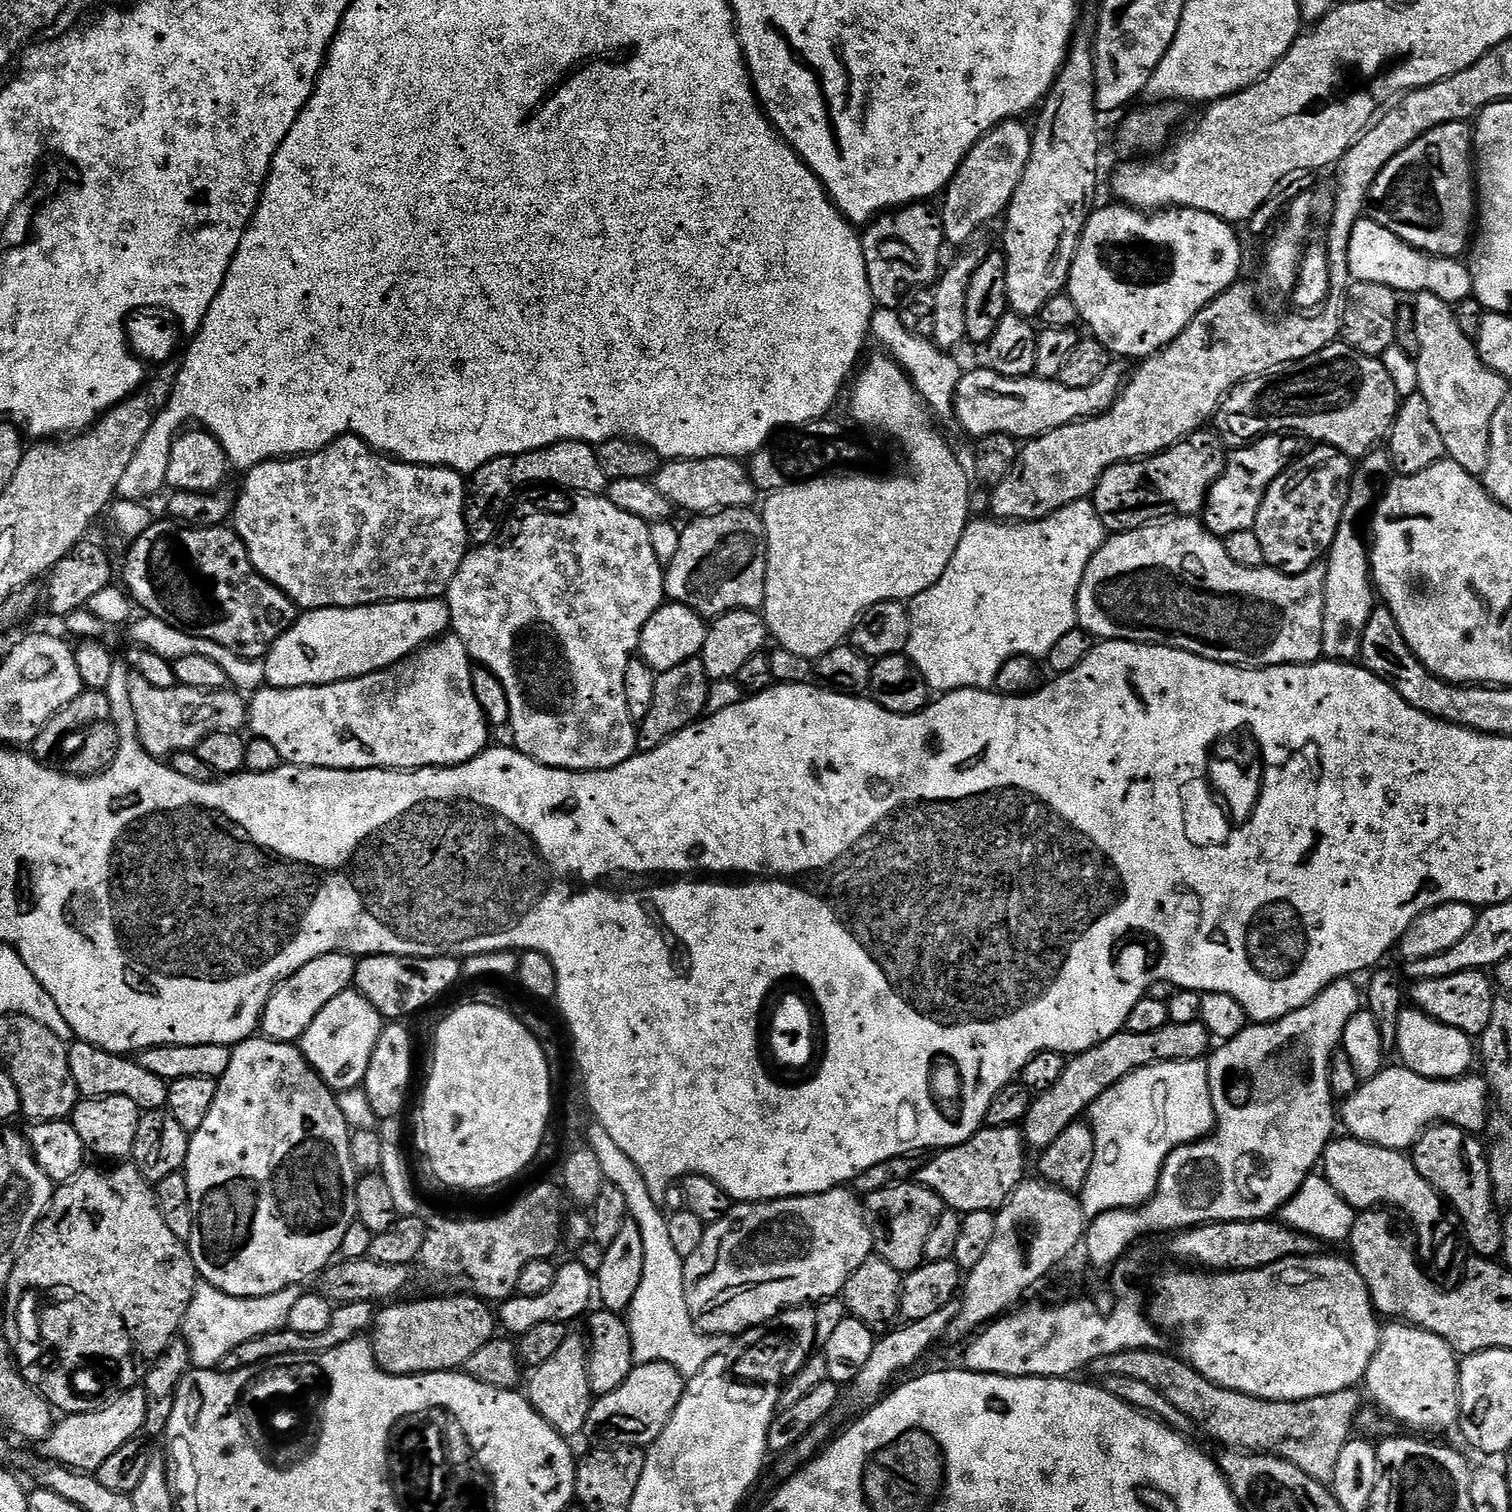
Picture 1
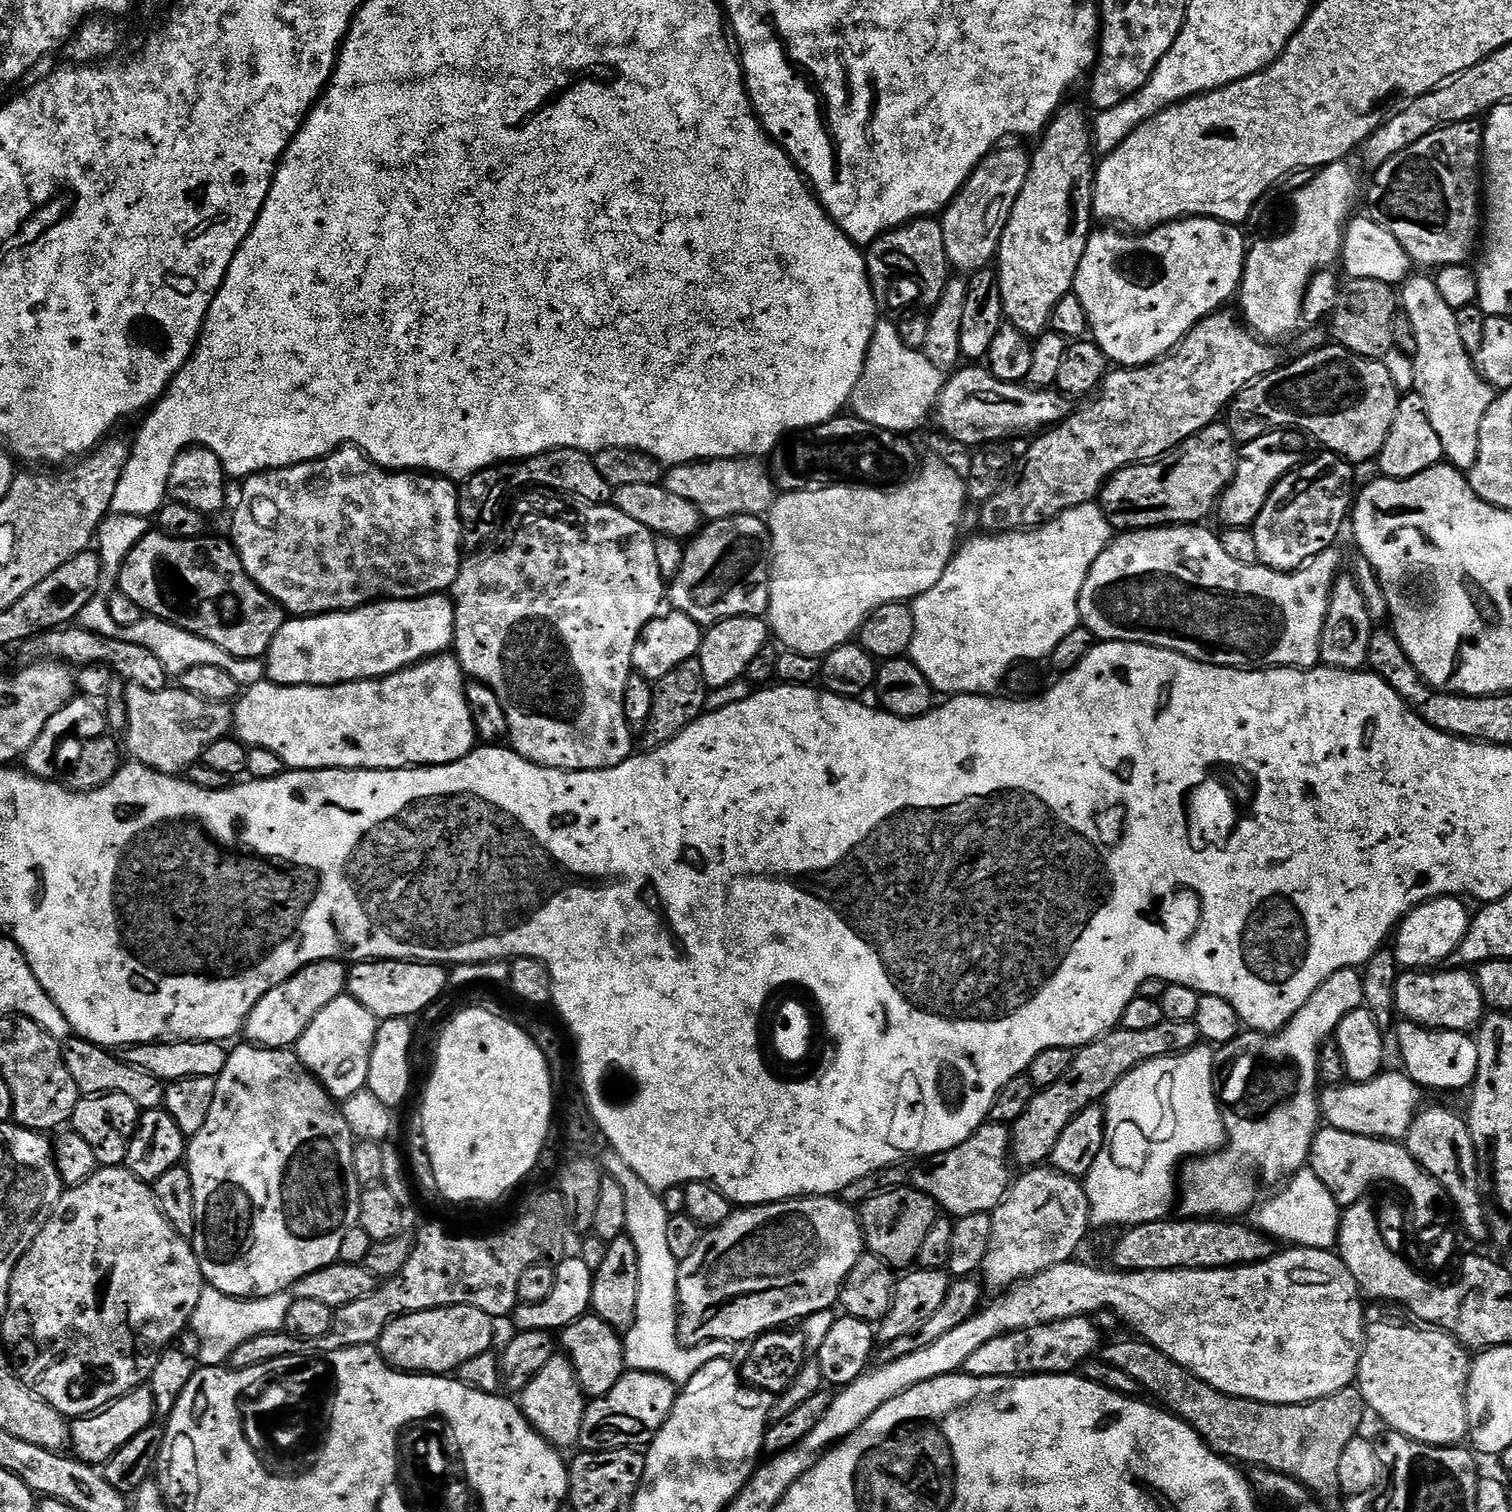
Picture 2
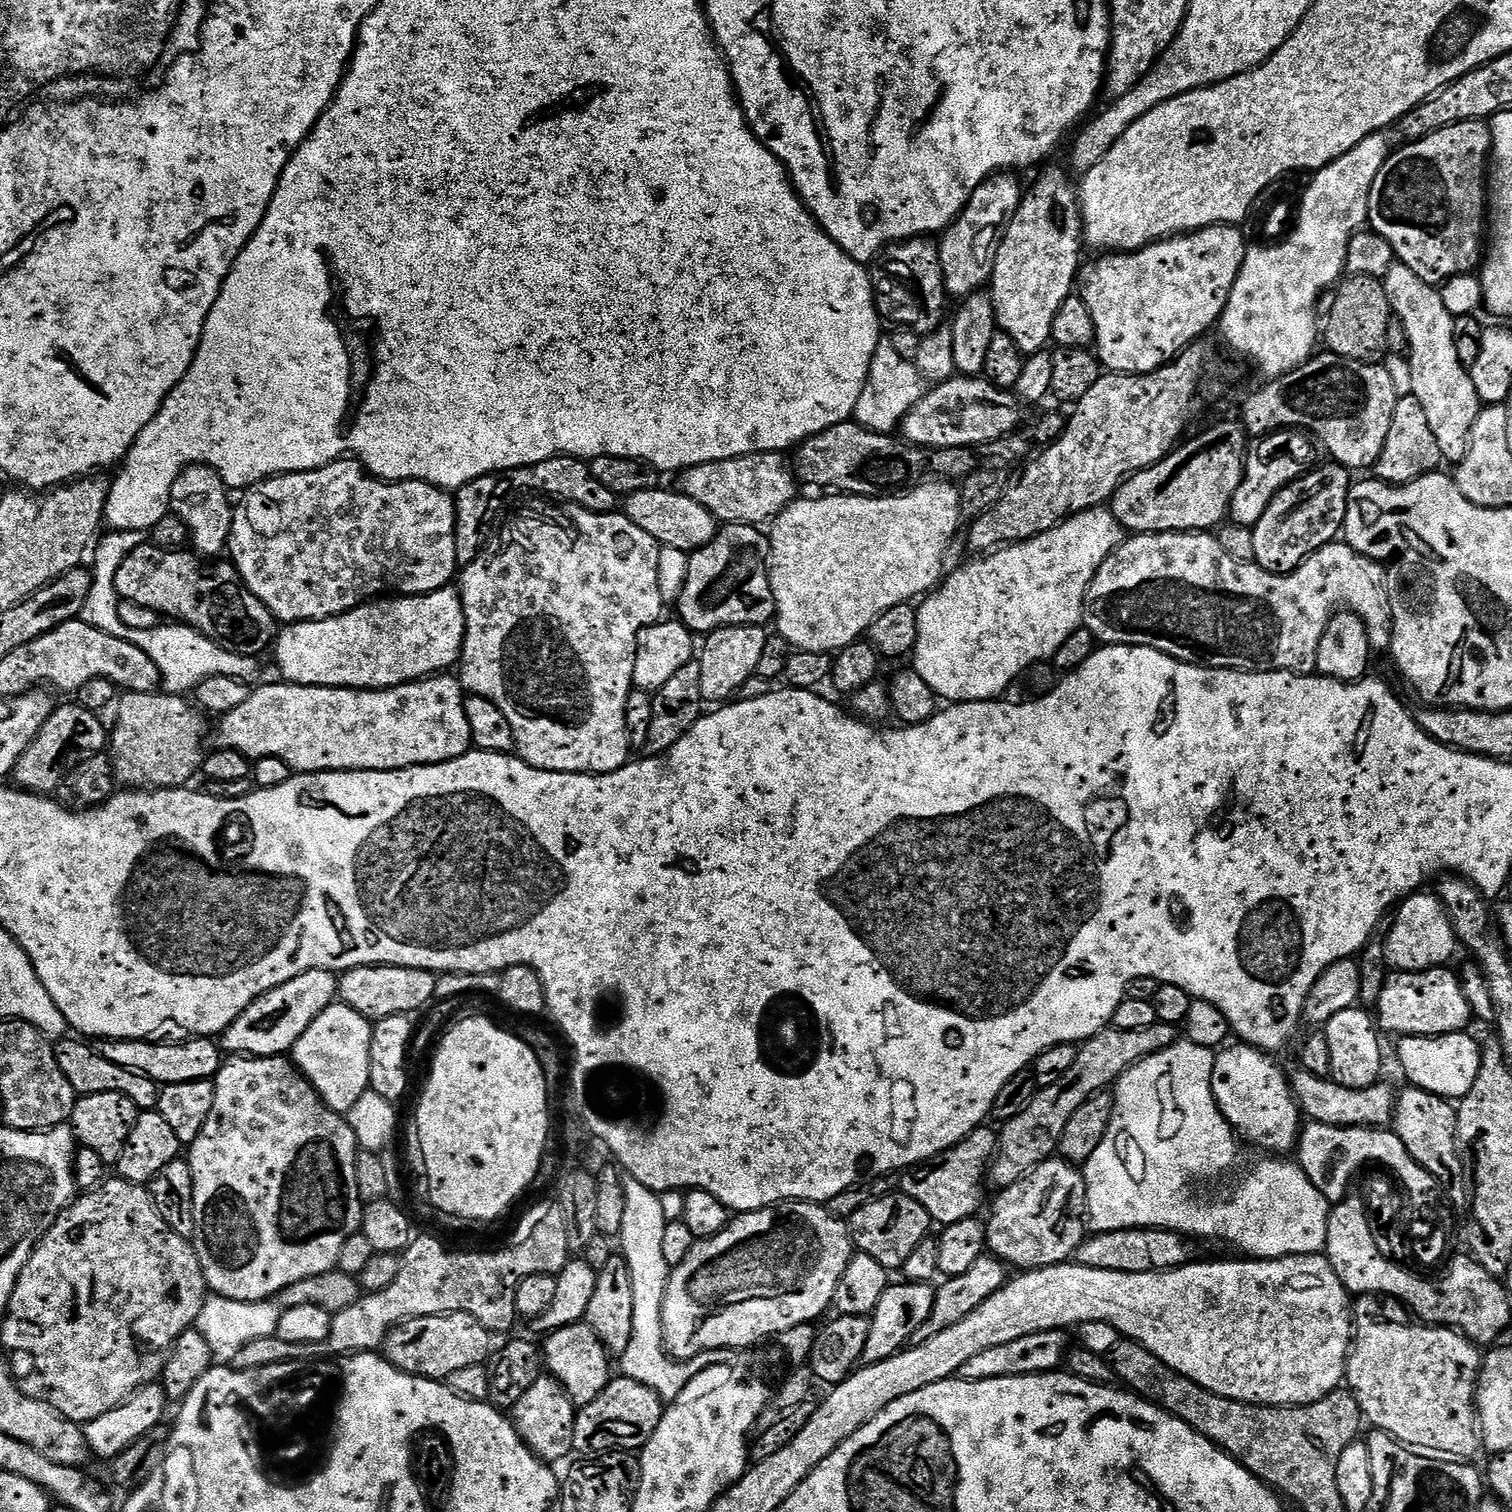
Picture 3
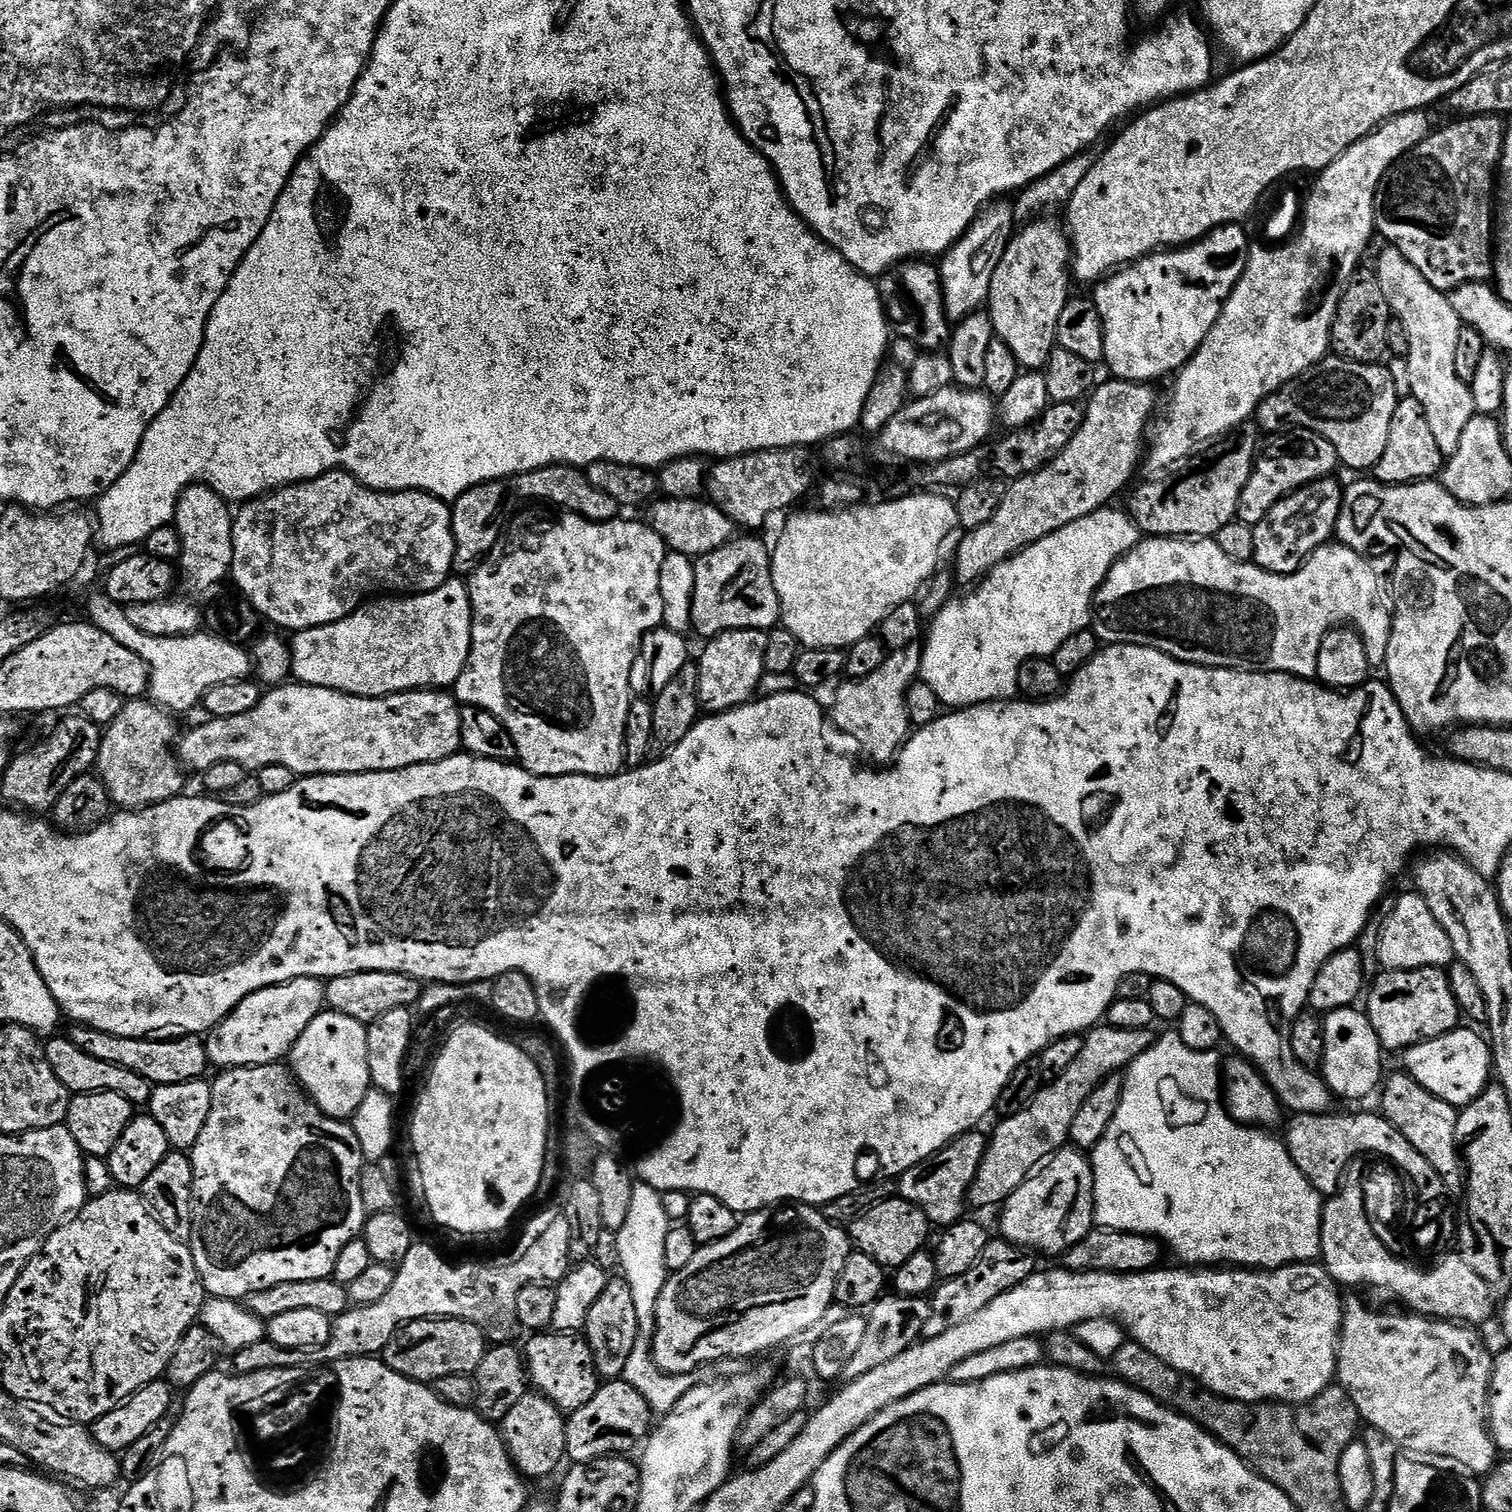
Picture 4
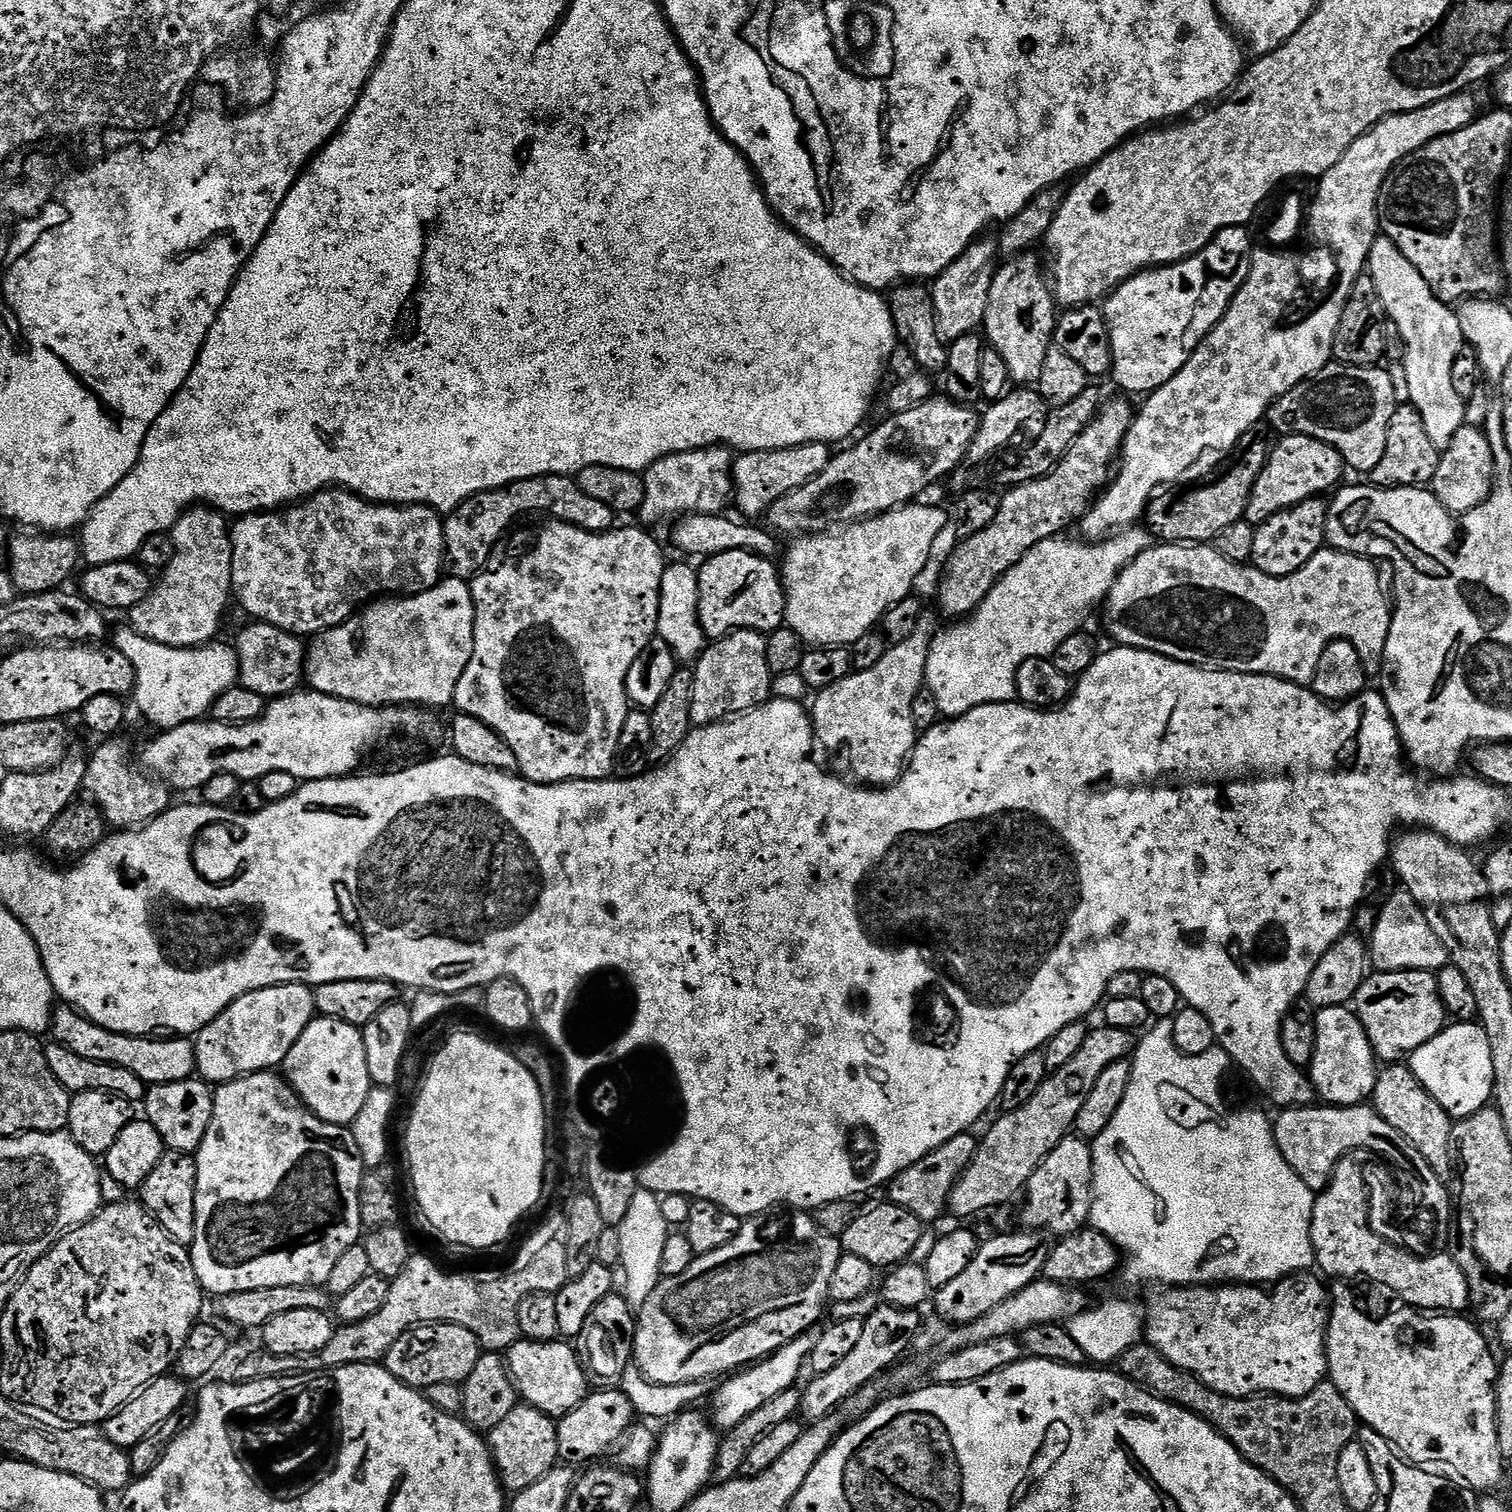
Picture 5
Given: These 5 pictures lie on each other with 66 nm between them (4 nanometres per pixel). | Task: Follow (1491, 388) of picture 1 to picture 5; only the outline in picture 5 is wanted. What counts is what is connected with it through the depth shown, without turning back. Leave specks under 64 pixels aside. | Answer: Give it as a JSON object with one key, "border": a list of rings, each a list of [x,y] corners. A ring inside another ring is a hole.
{"border":[[[1377,235],[1374,246],[1370,246],[1366,272],[1372,277],[1374,286],[1378,286],[1378,294],[1382,298],[1382,306],[1388,312],[1389,320],[1396,323],[1404,339],[1406,354],[1402,363],[1406,370],[1406,382],[1410,386],[1410,402],[1416,407],[1418,414],[1422,414],[1422,422],[1426,425],[1426,434],[1430,442],[1434,442],[1434,446],[1441,450],[1451,448],[1454,434],[1458,434],[1458,430],[1465,427],[1464,407],[1466,405],[1458,394],[1458,390],[1454,390],[1452,381],[1454,358],[1465,343],[1456,313],[1443,300],[1436,297],[1434,290],[1430,290],[1426,278],[1418,274],[1414,262],[1410,262],[1410,258],[1406,258],[1402,250],[1398,250],[1398,246],[1389,236]]]}

